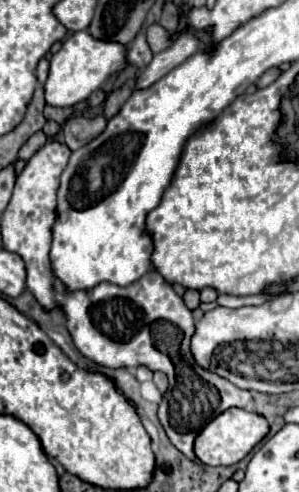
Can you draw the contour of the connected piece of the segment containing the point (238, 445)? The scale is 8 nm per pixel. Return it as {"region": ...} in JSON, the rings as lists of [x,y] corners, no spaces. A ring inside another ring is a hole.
{"region":[[[229,408],[221,412],[217,418],[213,418],[199,432],[199,436],[195,438],[195,454],[207,466],[219,466],[219,464],[231,466],[243,460],[267,436],[267,432],[269,432],[269,424],[261,414],[243,408]]]}

